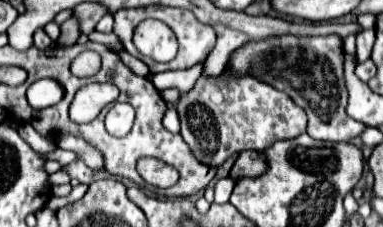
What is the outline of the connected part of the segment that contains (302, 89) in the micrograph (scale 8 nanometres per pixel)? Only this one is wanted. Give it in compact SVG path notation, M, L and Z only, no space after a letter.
M279 35L273 39L261 39L255 43L245 43L241 47L241 53L235 51L235 55L231 55L229 63L225 69L229 69L233 75L243 75L249 73L253 77L257 77L259 81L285 91L293 103L297 103L301 109L305 109L307 117L309 117L309 125L307 125L307 133L313 139L319 141L351 141L353 137L361 135L365 131L365 123L359 123L355 119L351 119L345 111L347 107L347 87L345 87L345 79L343 79L343 39L339 35Z

